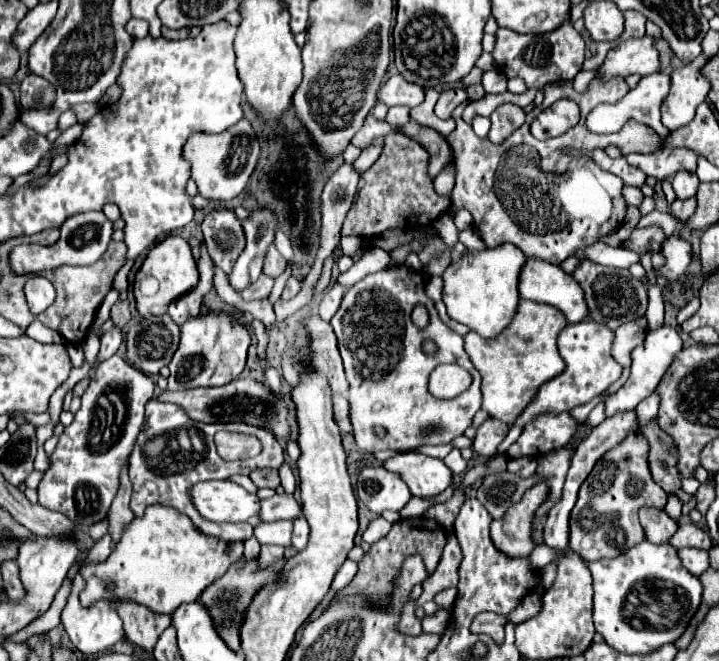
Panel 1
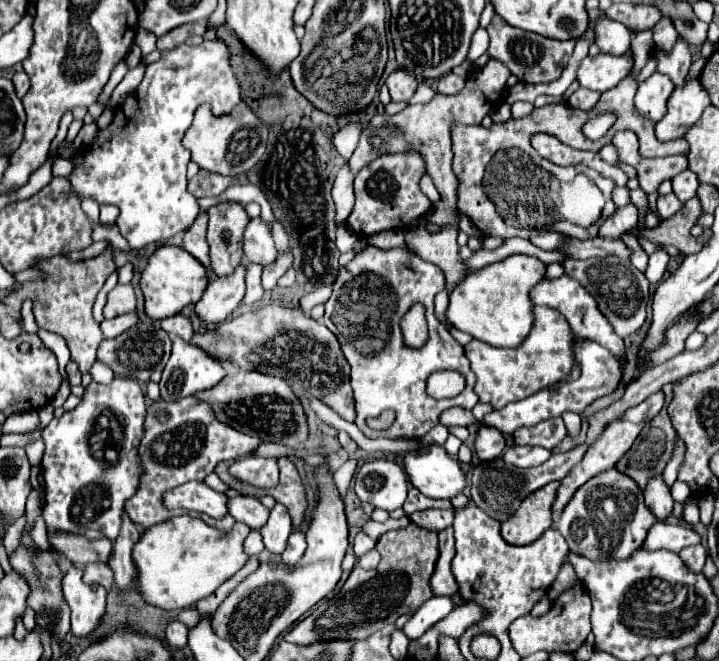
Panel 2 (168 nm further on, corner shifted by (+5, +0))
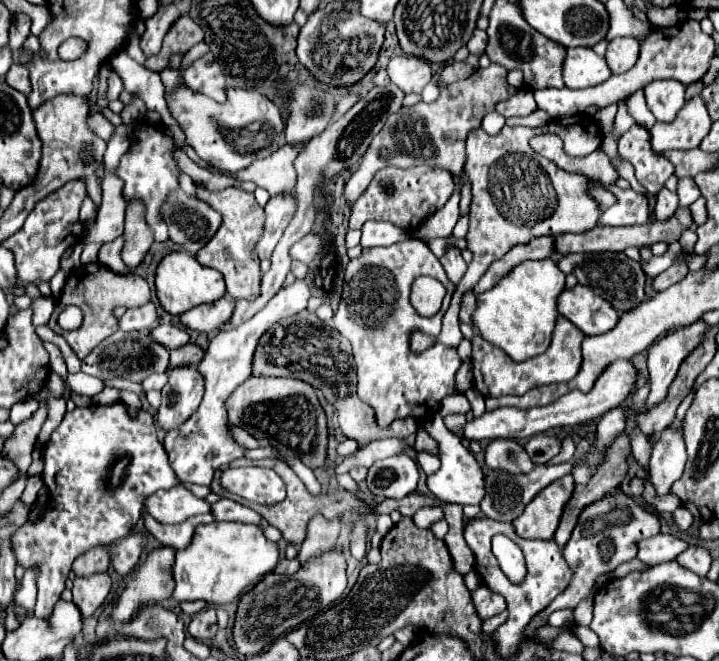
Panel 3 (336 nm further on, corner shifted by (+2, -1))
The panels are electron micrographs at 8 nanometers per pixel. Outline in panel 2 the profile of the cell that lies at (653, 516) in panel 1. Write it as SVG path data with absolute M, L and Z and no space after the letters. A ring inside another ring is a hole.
M656 476L648 482L648 486L644 488L644 502L646 502L646 508L650 508L650 512L656 516L658 522L664 522L672 514L674 500L662 476Z

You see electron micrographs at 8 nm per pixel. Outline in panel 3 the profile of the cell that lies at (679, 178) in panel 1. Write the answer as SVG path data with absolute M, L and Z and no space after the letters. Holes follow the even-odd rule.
M689 177L679 179L677 195L679 195L679 207L689 207L691 203L695 203L699 199L699 187Z

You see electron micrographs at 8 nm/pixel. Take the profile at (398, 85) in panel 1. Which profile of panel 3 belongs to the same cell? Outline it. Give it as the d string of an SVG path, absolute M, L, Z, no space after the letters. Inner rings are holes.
M413 55L393 57L387 65L389 79L405 93L421 93L431 81L431 65Z

